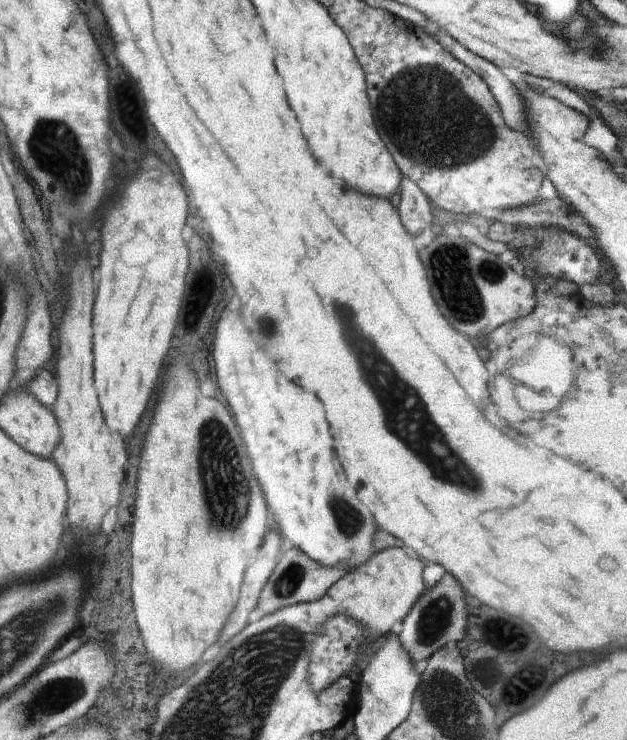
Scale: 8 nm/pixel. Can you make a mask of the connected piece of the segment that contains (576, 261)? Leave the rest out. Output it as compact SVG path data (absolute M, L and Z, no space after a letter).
M549 225L545 228L548 228L546 230L546 239L540 240L540 246L534 249L532 256L530 256L533 266L547 277L576 282L579 286L598 281L597 277L600 274L600 270L602 270L602 264L600 264L601 258L598 258L594 247L592 248L592 246L586 244L582 237L578 237L576 234L570 233L561 227L558 228L556 225Z

